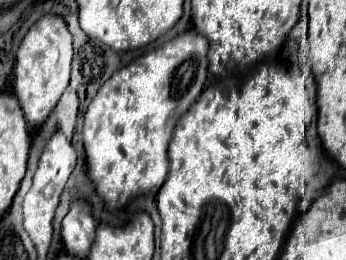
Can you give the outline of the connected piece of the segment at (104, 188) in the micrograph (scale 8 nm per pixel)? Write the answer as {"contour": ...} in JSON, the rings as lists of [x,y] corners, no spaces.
{"contour":[[[195,31],[177,35],[175,39],[163,43],[157,49],[141,55],[133,63],[119,69],[111,79],[103,83],[91,101],[85,113],[83,143],[87,155],[87,177],[95,187],[95,193],[101,197],[105,209],[125,209],[129,201],[137,199],[143,193],[159,191],[165,183],[169,159],[167,145],[173,135],[177,119],[197,101],[207,81],[207,39]]]}

